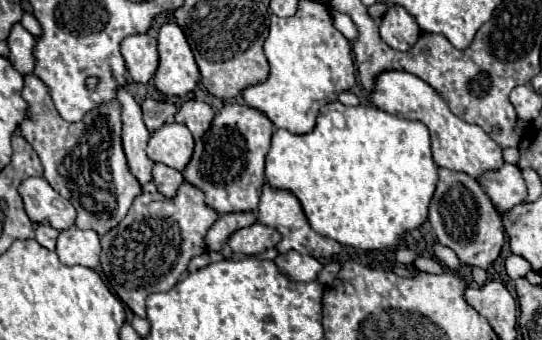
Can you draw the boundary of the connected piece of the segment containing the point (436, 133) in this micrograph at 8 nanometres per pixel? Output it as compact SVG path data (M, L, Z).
M385 71L381 77L375 81L375 91L371 93L371 101L401 119L411 119L411 121L421 121L431 133L431 149L433 149L433 159L439 167L451 169L451 171L463 171L471 175L473 179L481 179L489 171L497 171L503 167L503 155L501 147L479 127L463 121L461 117L453 115L445 101L437 95L437 91L421 81L419 77L405 73L405 71Z

